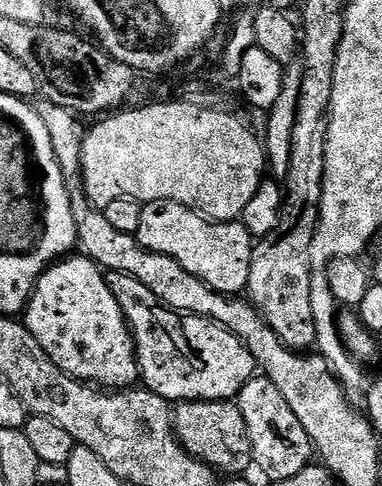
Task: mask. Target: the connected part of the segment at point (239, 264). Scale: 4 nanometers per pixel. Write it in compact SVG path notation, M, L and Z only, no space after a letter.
M160 200L143 205L136 237L139 246L176 260L180 268L192 272L192 276L216 292L238 296L246 290L256 242L241 221L212 222L198 211L189 210L184 204Z

